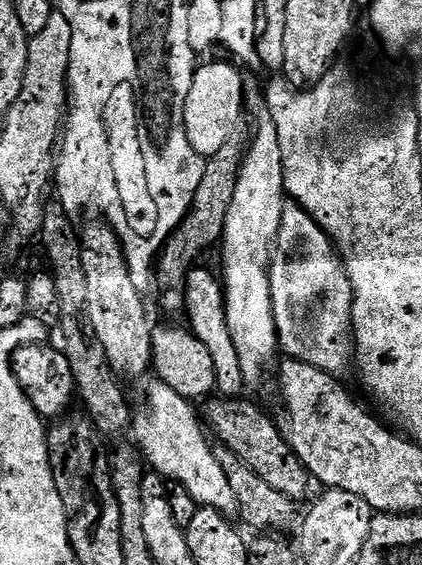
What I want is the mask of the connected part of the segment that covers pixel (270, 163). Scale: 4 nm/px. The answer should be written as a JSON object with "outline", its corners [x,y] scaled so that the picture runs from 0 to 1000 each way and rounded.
{"outline":[[[602,143],[581,145],[578,186],[592,191],[602,205],[602,228],[611,237],[602,250],[590,251],[583,274],[573,280],[569,310],[559,327],[559,345],[550,349],[550,366],[540,366],[540,388],[531,395],[531,409],[521,428],[526,441],[526,483],[521,496],[536,520],[536,563],[540,565],[540,586],[550,593],[550,607],[559,607],[559,628],[569,628],[569,657],[578,657],[578,671],[588,678],[602,678],[621,667],[630,644],[649,632],[649,623],[661,623],[659,588],[649,570],[649,538],[645,536],[645,515],[640,513],[640,473],[645,450],[654,441],[659,409],[668,393],[668,372],[680,354],[673,331],[673,288],[664,274],[664,239],[654,239],[654,218],[640,202],[640,191],[630,186],[623,159],[611,158]]]}

